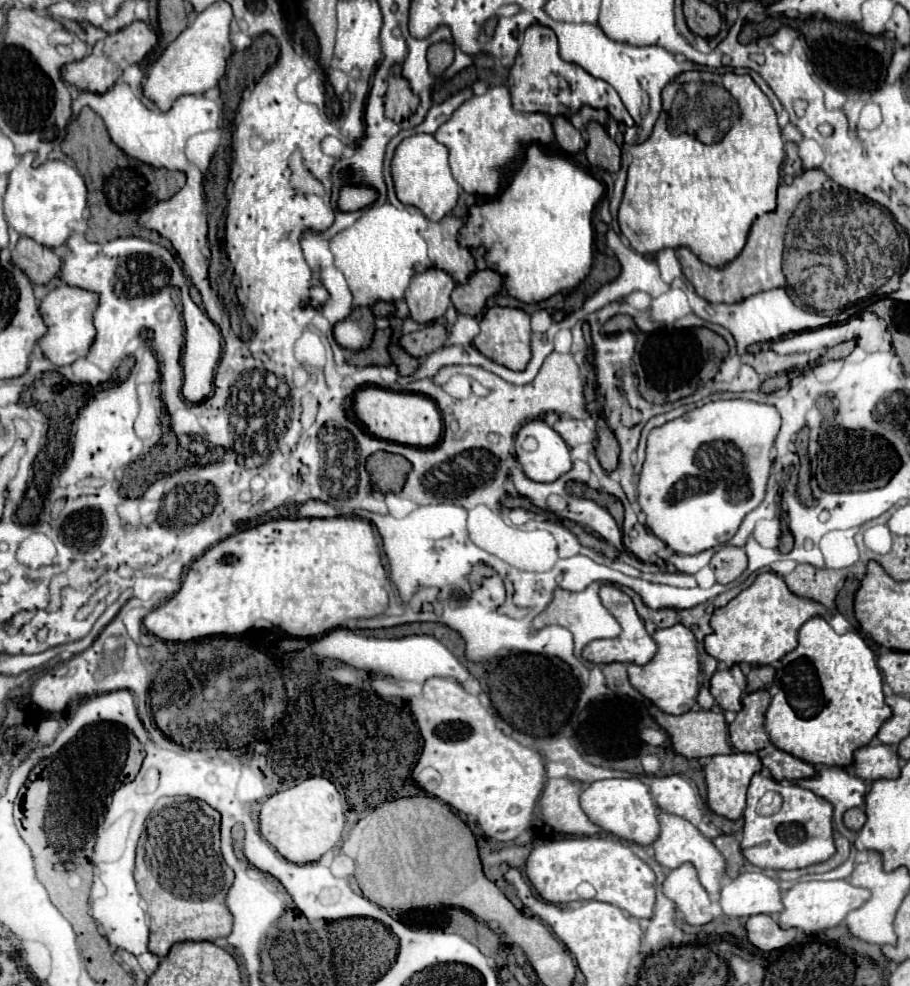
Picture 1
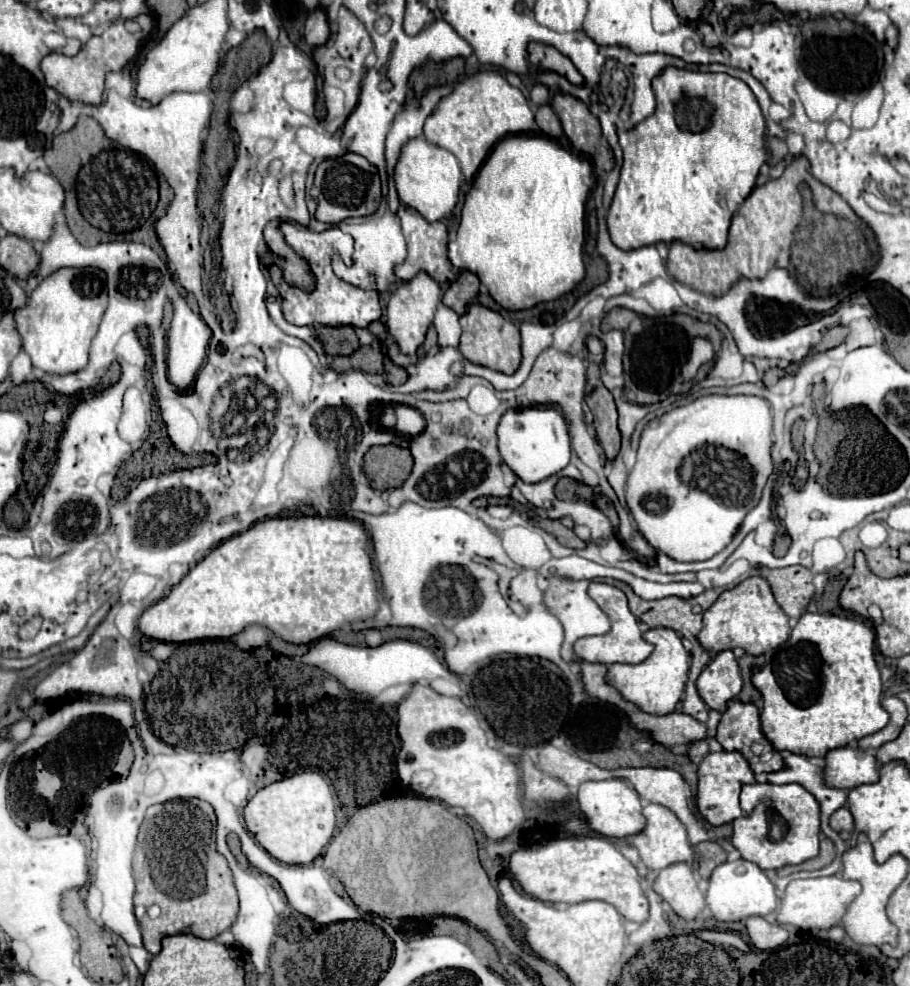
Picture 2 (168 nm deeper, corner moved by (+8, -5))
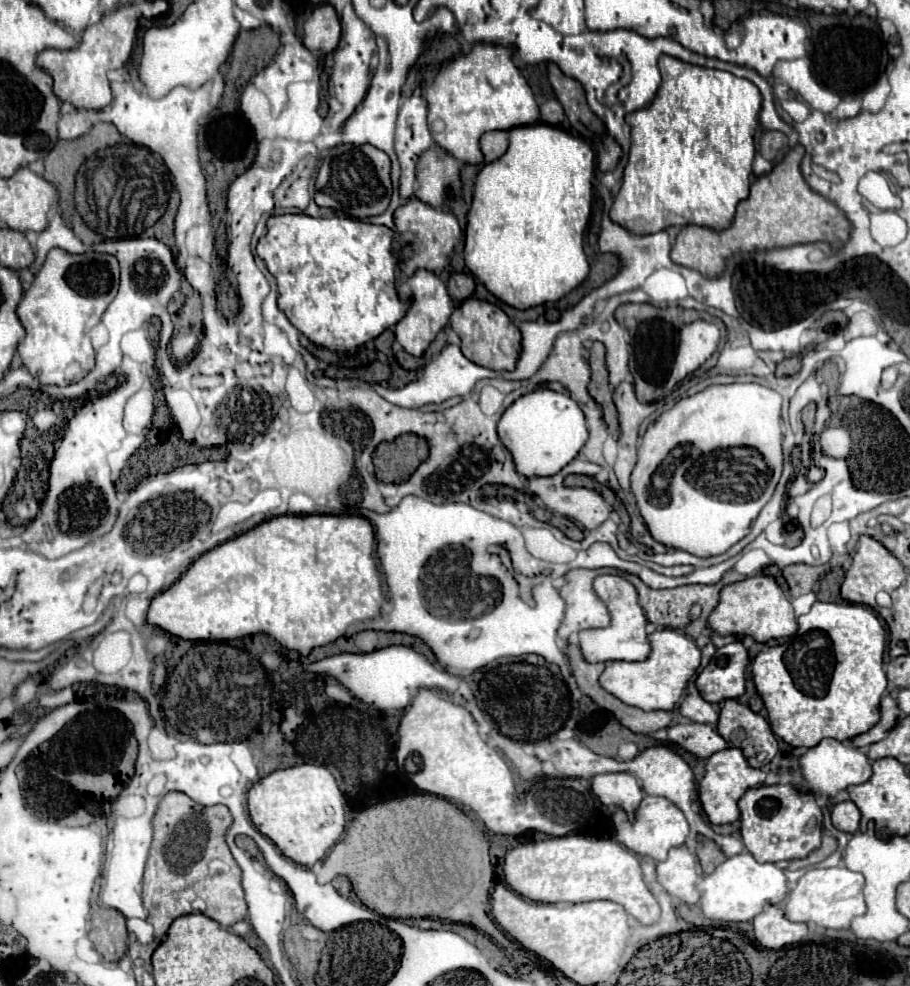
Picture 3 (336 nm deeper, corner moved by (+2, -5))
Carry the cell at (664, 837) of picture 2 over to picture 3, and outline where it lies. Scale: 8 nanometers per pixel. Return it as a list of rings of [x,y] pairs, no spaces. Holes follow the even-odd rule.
[[[655,796],[643,798],[633,822],[629,822],[625,812],[621,808],[617,808],[613,814],[613,824],[615,824],[617,840],[621,844],[625,844],[635,854],[653,858],[655,862],[663,862],[667,858],[667,852],[673,846],[683,846],[689,836],[689,824],[687,824],[685,816],[681,814],[681,810],[673,802],[669,802],[667,798],[655,798]]]

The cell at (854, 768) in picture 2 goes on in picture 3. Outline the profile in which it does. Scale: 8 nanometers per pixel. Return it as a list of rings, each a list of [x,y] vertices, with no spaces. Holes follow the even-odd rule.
[[[825,738],[815,748],[809,748],[807,754],[803,754],[799,758],[799,764],[801,764],[801,774],[809,784],[809,792],[821,794],[825,798],[833,798],[837,792],[841,792],[853,784],[867,782],[873,774],[871,760],[867,758],[867,754],[863,754],[859,748],[853,748],[845,742],[831,740],[831,738]]]

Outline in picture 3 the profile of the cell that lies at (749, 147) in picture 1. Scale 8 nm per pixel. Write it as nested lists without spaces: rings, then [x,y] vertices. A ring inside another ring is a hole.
[[[671,56],[659,58],[659,70],[663,82],[651,106],[625,118],[631,126],[631,152],[621,190],[611,208],[611,220],[637,236],[687,224],[723,230],[733,222],[737,202],[749,196],[761,92],[753,82],[731,72],[693,66]]]

